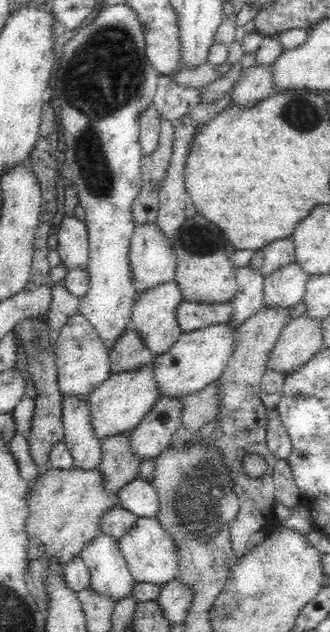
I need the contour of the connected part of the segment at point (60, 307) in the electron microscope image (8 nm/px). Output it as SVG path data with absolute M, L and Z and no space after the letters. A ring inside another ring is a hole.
M63 279L53 285L50 309L45 314L52 336L60 331L71 315L78 312L79 302L80 298L69 293Z

